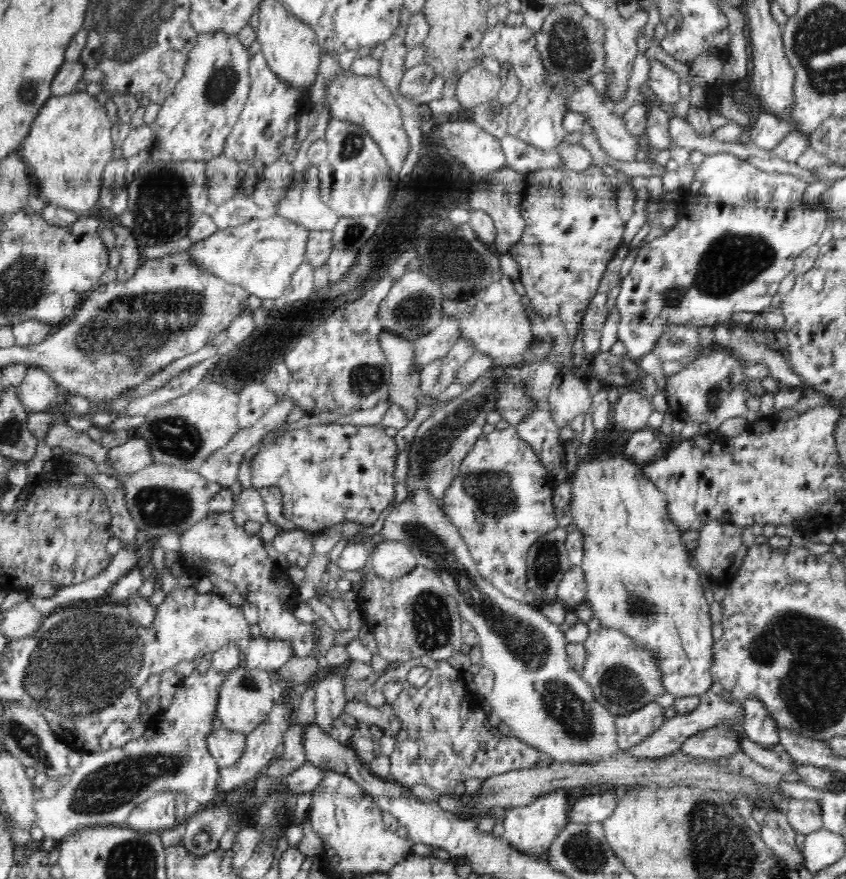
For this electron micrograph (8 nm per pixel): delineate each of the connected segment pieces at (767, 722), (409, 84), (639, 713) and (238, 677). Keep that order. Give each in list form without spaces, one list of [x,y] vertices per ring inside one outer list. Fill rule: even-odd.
[[[750,696],[750,698],[744,698],[741,702],[742,709],[744,709],[744,722],[742,725],[749,739],[760,746],[778,744],[777,723],[769,715],[763,701]]]
[[[423,62],[408,67],[400,80],[399,91],[404,98],[419,104],[428,104],[442,96],[445,78],[434,71],[432,66]]]
[[[656,701],[646,704],[644,708],[615,717],[617,729],[617,745],[623,752],[638,742],[646,740],[654,734],[668,718],[664,717],[664,709]]]
[[[252,668],[229,671],[221,684],[217,700],[216,716],[222,720],[222,728],[247,735],[260,725],[280,694],[273,682],[274,677],[270,671]]]

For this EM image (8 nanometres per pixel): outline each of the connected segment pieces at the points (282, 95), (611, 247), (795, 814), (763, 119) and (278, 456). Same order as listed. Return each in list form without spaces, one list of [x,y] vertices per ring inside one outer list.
[[[261,52],[250,57],[249,73],[251,78],[249,95],[236,125],[226,137],[223,155],[238,163],[246,160],[249,166],[257,168],[260,176],[266,167],[284,155],[280,149],[280,142],[286,136],[296,135],[300,118],[310,104],[310,95],[309,91],[296,90],[282,82],[277,74],[270,70]]]
[[[544,188],[525,190],[519,209],[525,222],[524,230],[518,242],[509,248],[509,254],[521,270],[520,280],[526,291],[524,299],[528,309],[532,315],[536,313],[546,321],[548,335],[553,338],[553,352],[548,361],[523,367],[520,371],[535,406],[516,428],[519,437],[542,459],[542,465],[556,482],[564,483],[568,474],[565,449],[559,441],[560,427],[553,419],[549,395],[558,372],[572,368],[573,345],[582,326],[581,320],[595,297],[608,263],[621,246],[626,222],[620,218],[616,198],[558,198],[544,192]]]
[[[792,799],[788,802],[786,817],[790,827],[804,837],[823,828],[822,807],[810,799]]]
[[[760,112],[752,129],[749,131],[750,141],[760,148],[773,150],[773,148],[793,130],[790,123],[780,120],[773,114]]]
[[[380,424],[312,425],[292,429],[265,444],[251,460],[252,484],[257,487],[276,486],[282,493],[282,513],[296,526],[309,534],[324,531],[324,528],[357,522],[362,526],[372,526],[382,510],[394,499],[394,471],[399,452],[393,433]]]

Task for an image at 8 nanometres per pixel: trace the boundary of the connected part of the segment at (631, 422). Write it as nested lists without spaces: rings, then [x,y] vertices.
[[[638,388],[621,390],[618,402],[612,408],[612,427],[638,432],[648,426],[653,406]]]

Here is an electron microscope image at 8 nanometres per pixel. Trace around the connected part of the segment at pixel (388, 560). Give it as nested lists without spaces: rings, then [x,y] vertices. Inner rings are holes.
[[[383,541],[375,546],[371,568],[378,577],[388,580],[400,578],[417,565],[414,551],[404,543]]]

